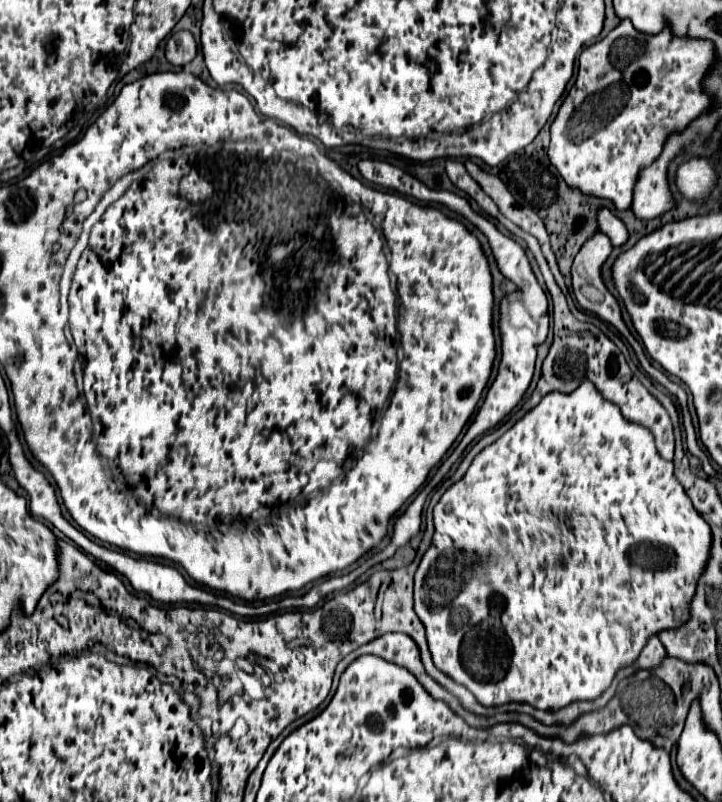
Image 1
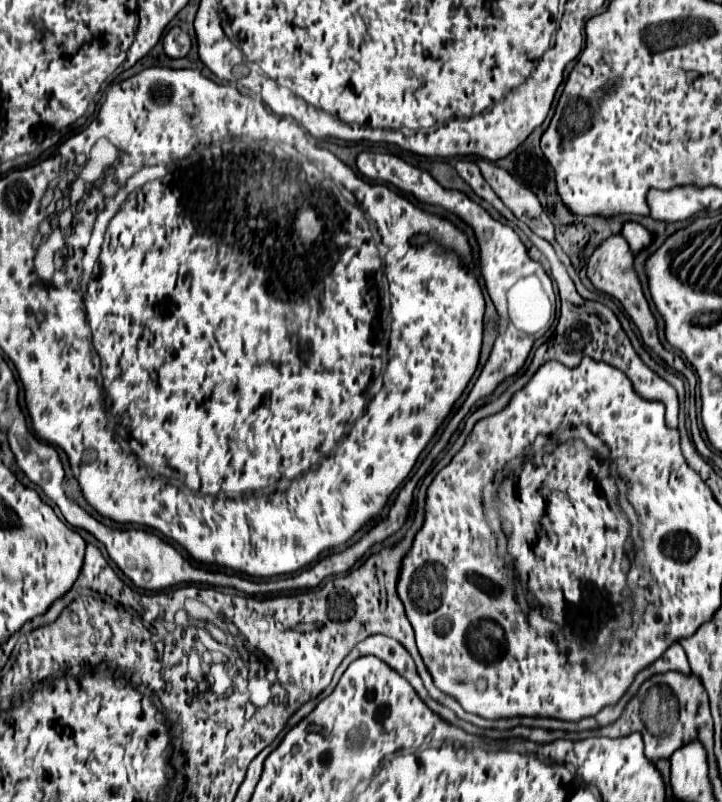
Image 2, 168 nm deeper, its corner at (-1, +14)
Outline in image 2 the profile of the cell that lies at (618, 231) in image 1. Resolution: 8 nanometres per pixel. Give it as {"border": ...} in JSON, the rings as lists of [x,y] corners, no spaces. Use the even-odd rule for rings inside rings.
{"border":[[[627,222],[621,234],[623,234],[623,238],[629,242],[629,246],[631,246],[631,250],[633,250],[635,254],[639,254],[645,246],[651,246],[651,242],[653,242],[653,234],[651,234],[649,230],[645,230],[645,228],[643,228],[641,224],[637,224],[637,222]]]}

